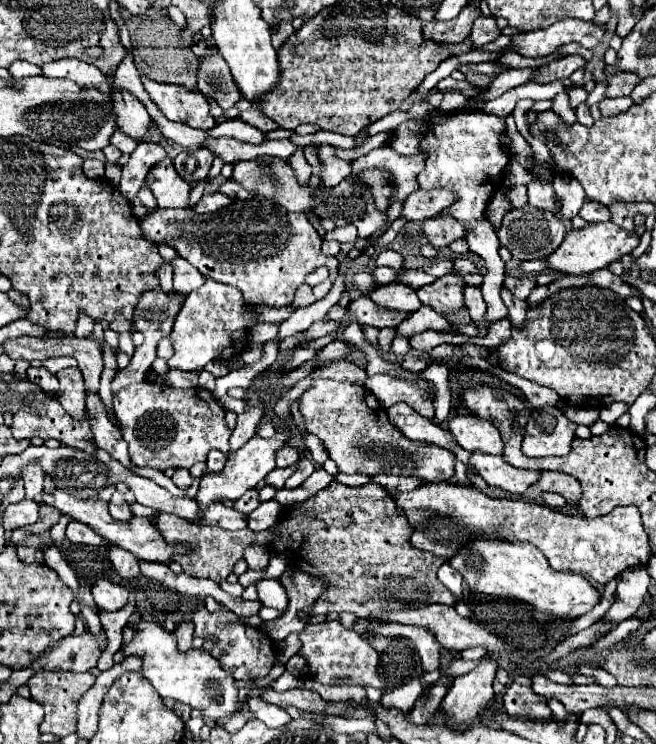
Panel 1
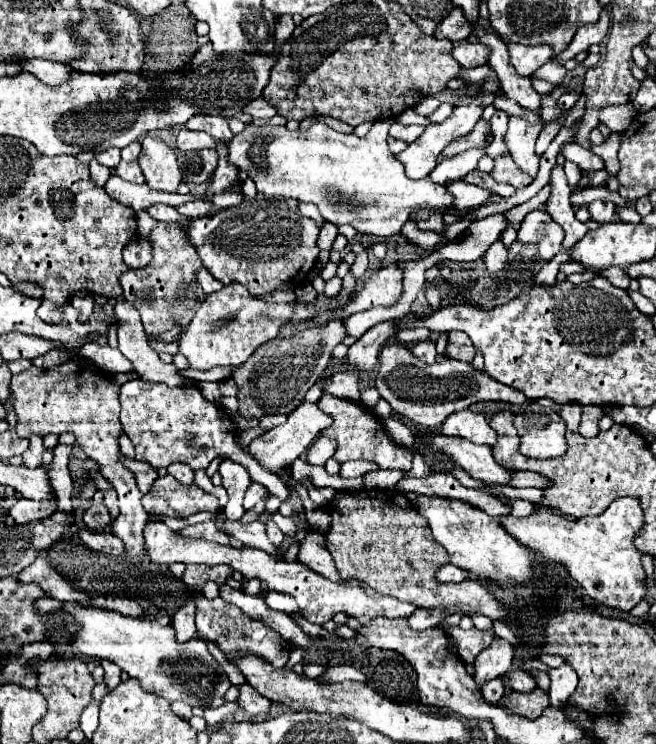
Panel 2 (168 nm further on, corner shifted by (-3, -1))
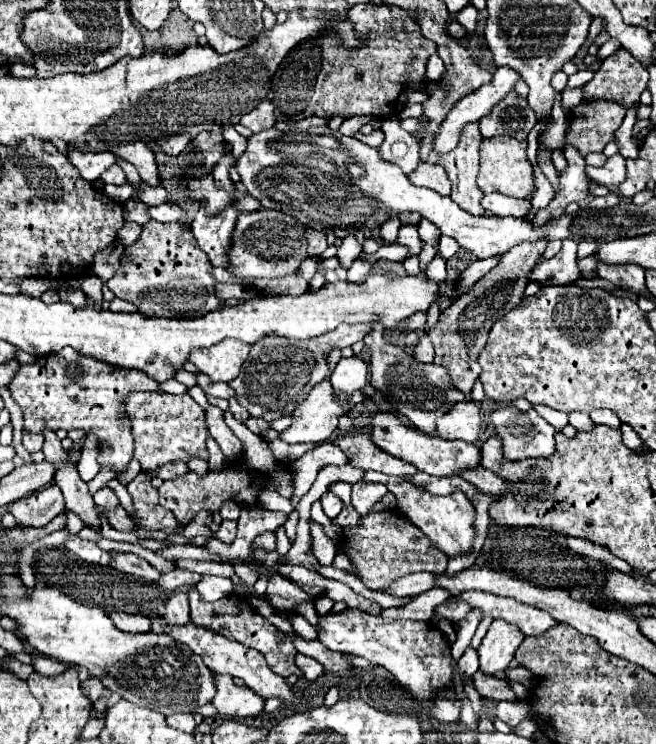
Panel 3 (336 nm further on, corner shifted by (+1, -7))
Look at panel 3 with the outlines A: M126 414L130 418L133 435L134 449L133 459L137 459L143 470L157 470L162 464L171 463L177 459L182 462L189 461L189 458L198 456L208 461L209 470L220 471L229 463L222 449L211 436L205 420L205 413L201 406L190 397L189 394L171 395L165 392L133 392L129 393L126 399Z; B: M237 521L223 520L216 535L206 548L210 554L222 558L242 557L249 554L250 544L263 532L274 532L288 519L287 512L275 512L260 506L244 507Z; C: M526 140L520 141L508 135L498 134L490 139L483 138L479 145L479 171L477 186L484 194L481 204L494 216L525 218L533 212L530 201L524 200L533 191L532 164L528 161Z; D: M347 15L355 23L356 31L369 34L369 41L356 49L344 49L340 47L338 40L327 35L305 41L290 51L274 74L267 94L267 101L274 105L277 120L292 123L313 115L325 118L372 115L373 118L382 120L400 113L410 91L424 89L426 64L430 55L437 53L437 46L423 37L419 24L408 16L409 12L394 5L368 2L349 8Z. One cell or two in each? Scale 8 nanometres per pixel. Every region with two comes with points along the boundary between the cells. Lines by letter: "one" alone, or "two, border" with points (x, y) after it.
A: two, border (208, 431), (205, 438), (207, 459)
B: two, border (237, 521), (236, 535), (231, 542), (226, 543), (218, 538), (214, 538)
C: two, border (484, 194), (496, 191), (523, 199)
D: one

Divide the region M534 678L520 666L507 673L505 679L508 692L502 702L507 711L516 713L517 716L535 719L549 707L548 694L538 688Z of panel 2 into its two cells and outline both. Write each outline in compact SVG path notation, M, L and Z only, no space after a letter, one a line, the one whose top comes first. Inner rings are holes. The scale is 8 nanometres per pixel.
M516 666L514 669L511 669L505 677L508 690L524 693L531 693L531 691L538 688L534 678L535 677L529 672L523 671L520 666Z
M536 688L531 693L508 690L502 705L507 711L531 719L541 716L549 705L549 696L542 689Z

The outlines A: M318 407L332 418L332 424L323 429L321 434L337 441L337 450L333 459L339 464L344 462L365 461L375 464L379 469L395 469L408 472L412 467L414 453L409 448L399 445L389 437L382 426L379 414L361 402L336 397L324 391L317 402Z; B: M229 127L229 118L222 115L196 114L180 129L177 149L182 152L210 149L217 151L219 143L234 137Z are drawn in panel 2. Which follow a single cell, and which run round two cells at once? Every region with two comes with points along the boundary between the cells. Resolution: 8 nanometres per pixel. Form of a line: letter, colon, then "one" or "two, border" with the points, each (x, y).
A: one
B: two, border (182, 127), (189, 130), (207, 132), (218, 143)

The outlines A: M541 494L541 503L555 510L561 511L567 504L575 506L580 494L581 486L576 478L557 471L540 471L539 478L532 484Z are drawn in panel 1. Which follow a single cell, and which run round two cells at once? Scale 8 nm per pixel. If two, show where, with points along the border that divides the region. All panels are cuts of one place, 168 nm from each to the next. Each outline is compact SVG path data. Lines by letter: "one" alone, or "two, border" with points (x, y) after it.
A: two, border (543, 493), (546, 490), (556, 492), (566, 503)

